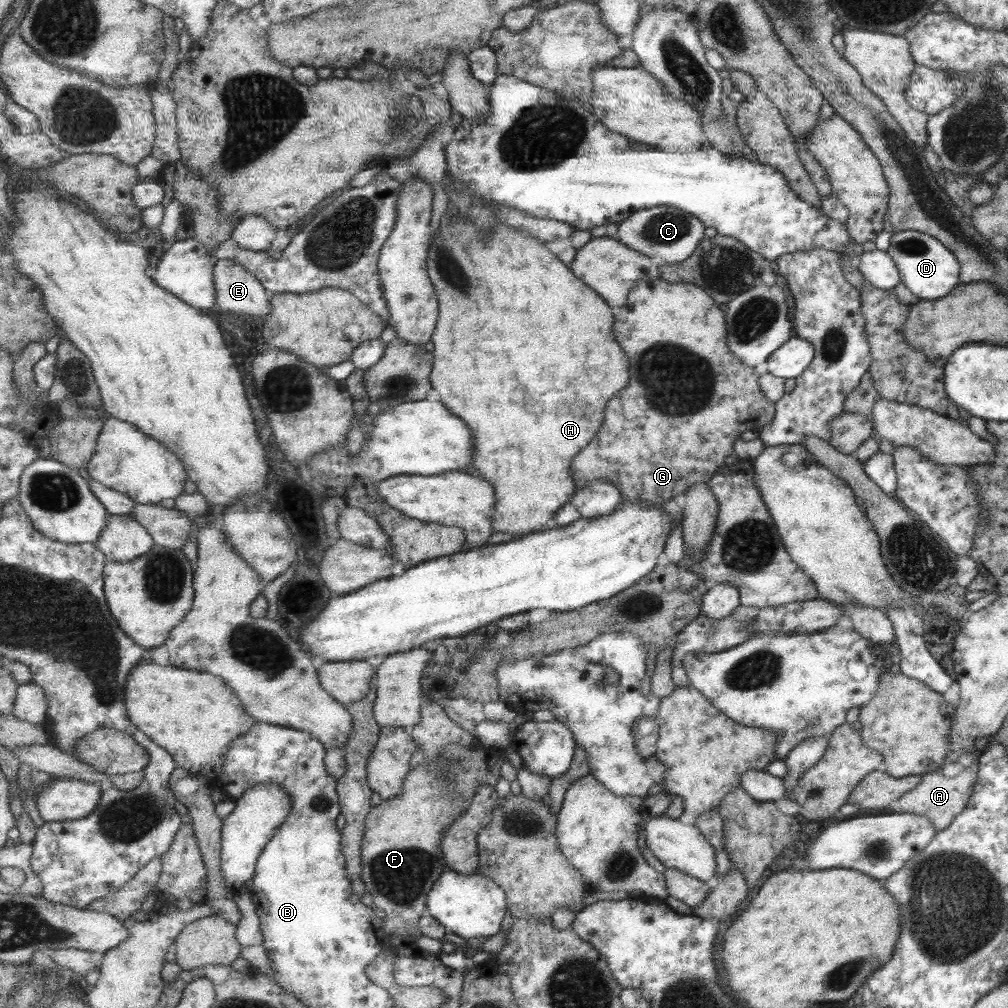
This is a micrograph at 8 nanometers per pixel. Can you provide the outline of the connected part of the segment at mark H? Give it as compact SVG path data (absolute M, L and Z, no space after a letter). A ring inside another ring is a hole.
M455 215L448 225L439 227L438 234L429 250L428 271L431 280L435 283L435 290L438 291L439 304L441 304L438 325L432 338L435 346L431 374L433 388L440 395L441 402L446 404L451 412L459 415L459 418L462 418L472 430L476 446L476 458L472 466L479 471L481 478L491 482L498 498L494 516L495 532L519 536L539 533L546 527L552 526L557 510L561 510L567 504L569 497L576 494L575 478L573 474L570 474L572 462L585 447L593 444L606 419L607 402L629 384L631 364L619 341L615 340L614 309L605 299L602 299L601 295L583 282L583 279L575 275L569 266L565 266L541 240L523 236L519 234L519 230L509 228L507 224L497 226L489 238L487 236L481 238L477 226Z

